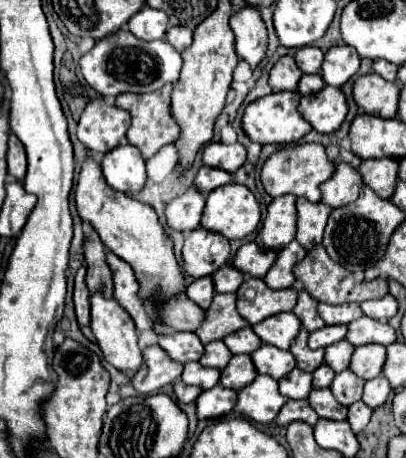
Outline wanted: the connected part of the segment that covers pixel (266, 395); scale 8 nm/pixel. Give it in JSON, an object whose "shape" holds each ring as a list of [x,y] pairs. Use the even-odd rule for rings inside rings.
{"shape":[[[258,375],[254,383],[238,393],[238,403],[234,409],[256,423],[270,423],[276,419],[280,407],[286,401],[288,397],[278,391],[276,379],[270,375]]]}

